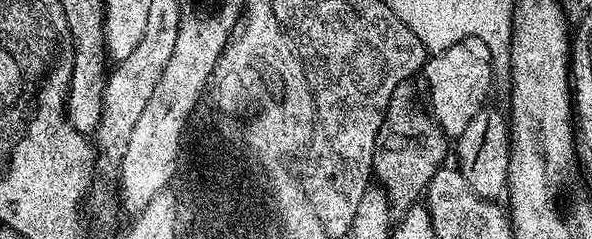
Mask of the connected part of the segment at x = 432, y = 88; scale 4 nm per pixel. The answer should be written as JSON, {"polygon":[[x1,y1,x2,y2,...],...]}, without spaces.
{"polygon":[[467,37,425,60,422,70,424,85,428,88,427,112,439,125,444,136,457,139,469,126,474,115,485,108,488,92,492,89,492,52,482,39]]}

